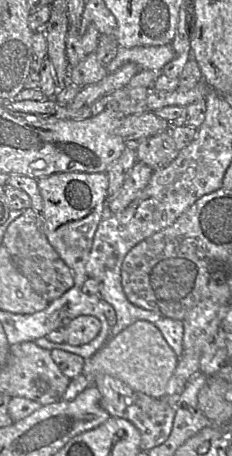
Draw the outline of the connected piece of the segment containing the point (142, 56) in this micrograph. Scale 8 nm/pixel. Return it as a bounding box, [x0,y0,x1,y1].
[106,44,176,73]

